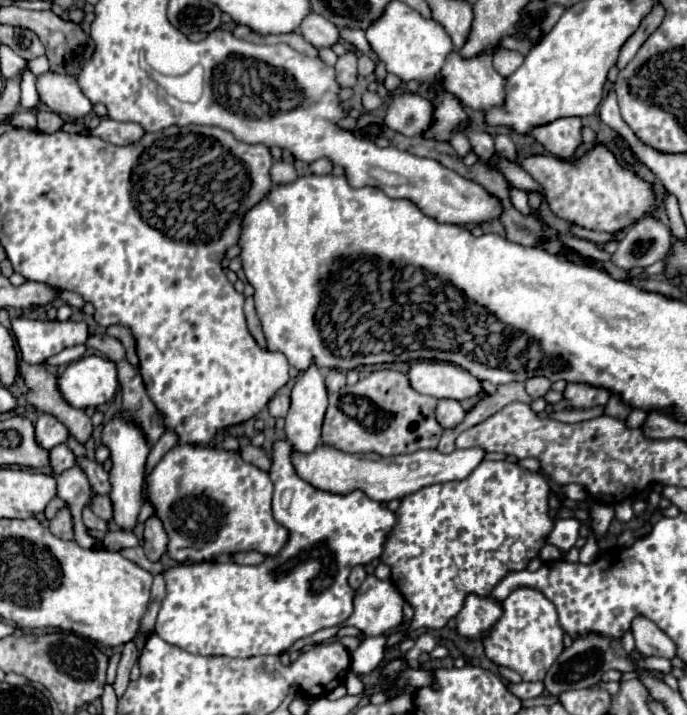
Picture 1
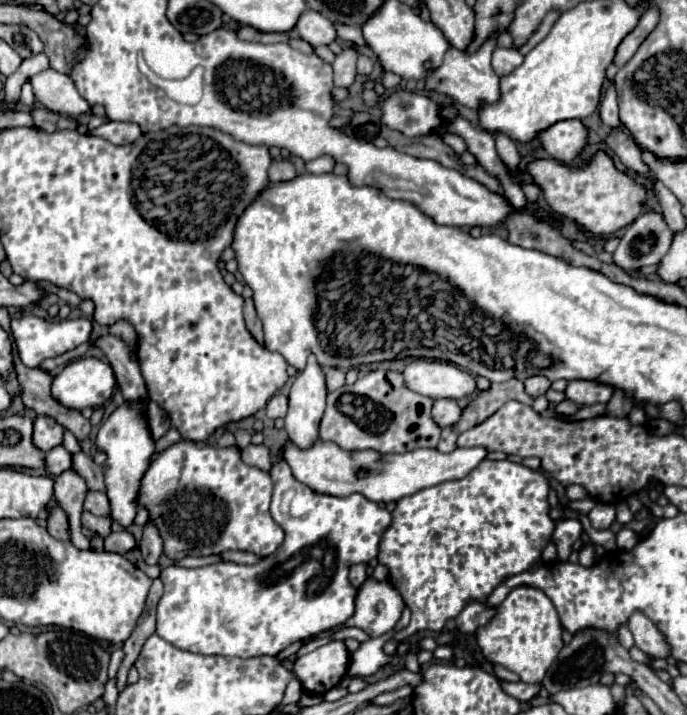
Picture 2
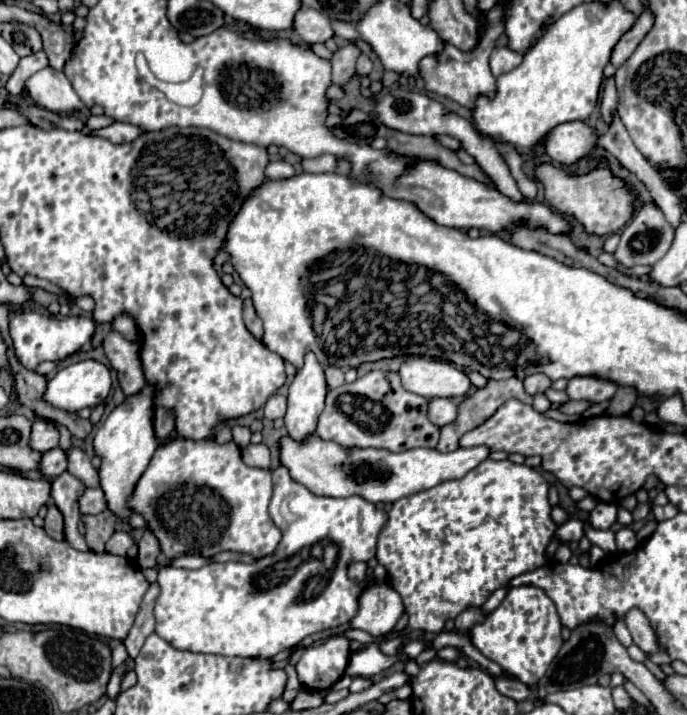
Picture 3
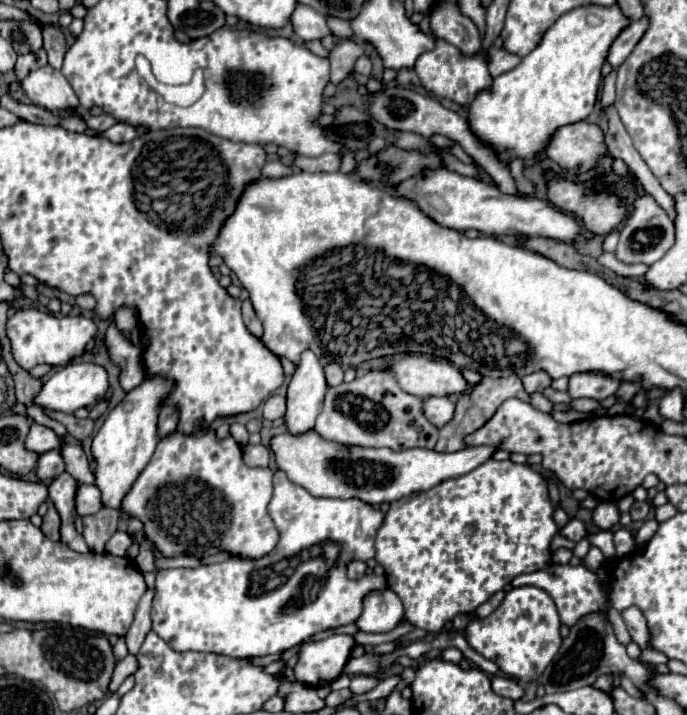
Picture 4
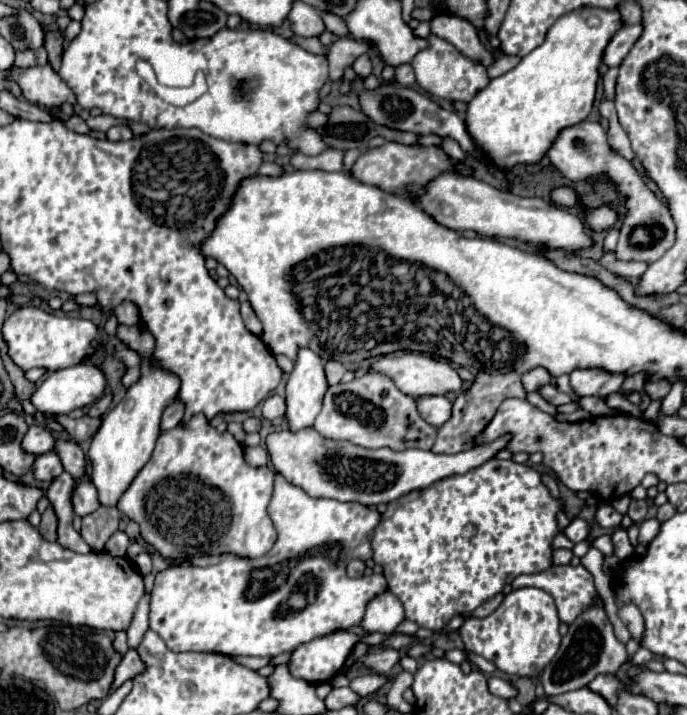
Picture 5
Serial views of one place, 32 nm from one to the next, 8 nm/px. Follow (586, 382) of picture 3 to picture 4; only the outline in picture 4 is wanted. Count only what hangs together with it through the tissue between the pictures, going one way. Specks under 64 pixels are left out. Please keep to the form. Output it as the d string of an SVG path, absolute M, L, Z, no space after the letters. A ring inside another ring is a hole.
M586 372L570 378L568 394L572 398L594 398L602 402L608 396L616 394L618 386L620 386L618 380L612 380L608 376L596 376L596 372Z

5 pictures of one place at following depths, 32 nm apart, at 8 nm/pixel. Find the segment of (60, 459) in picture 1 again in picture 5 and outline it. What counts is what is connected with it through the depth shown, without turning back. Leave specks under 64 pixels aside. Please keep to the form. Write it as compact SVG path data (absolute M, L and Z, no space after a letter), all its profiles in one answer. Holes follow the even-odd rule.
M54 450L36 458L36 464L34 464L36 480L54 480L62 472L64 472L62 460L60 460L60 456Z

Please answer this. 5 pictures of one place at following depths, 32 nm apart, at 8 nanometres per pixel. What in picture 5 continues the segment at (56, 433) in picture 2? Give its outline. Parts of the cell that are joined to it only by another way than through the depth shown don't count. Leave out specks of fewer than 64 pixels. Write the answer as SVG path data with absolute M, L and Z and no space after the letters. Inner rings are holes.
M34 424L34 426L30 426L30 430L28 430L26 438L24 438L24 450L40 456L44 452L54 450L56 448L56 442L58 440L56 440L56 436L50 430Z

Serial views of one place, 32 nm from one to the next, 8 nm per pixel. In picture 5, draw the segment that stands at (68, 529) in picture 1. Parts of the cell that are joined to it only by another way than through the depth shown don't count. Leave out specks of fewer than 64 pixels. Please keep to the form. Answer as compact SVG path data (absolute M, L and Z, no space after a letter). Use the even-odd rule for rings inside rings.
M48 506L48 508L46 508L46 512L42 514L42 522L40 522L38 530L40 530L40 534L42 534L46 540L56 542L56 540L58 540L56 528L58 528L58 518L56 518L56 514L54 514L54 508L52 508L52 506Z

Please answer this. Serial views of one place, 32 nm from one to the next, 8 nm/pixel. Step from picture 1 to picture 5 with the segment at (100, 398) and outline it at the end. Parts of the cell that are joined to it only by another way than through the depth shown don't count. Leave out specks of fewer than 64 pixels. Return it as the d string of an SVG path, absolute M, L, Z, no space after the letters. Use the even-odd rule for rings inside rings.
M80 362L76 366L70 368L62 368L56 370L52 374L46 376L46 380L40 382L40 386L36 388L36 392L32 394L32 404L44 412L44 414L70 414L76 408L86 408L92 406L98 398L104 396L106 390L106 376L100 368L96 368L90 362Z

